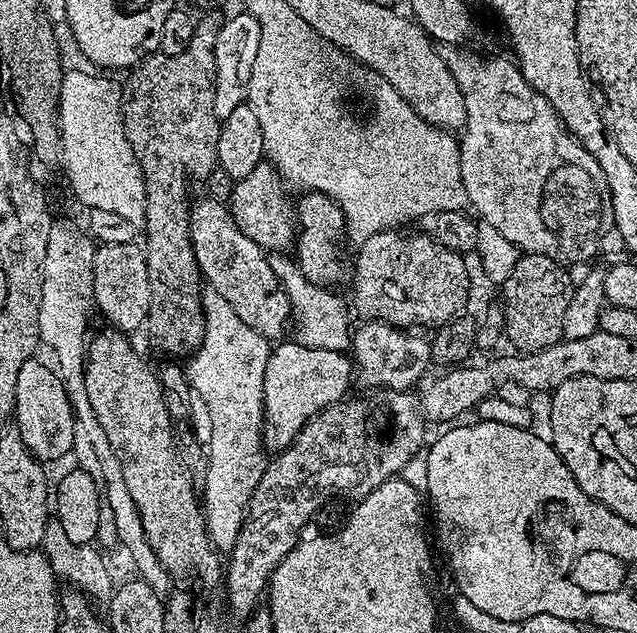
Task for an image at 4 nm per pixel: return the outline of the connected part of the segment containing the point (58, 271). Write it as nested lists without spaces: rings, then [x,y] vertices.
[[[53,224],[50,239],[46,243],[46,259],[44,260],[44,278],[42,279],[42,307],[38,307],[38,327],[40,340],[52,348],[56,356],[55,368],[64,381],[66,395],[72,404],[75,420],[82,431],[86,431],[95,454],[101,464],[102,497],[114,511],[114,522],[117,528],[117,539],[121,546],[128,548],[132,561],[136,564],[135,576],[154,587],[157,593],[169,592],[170,578],[158,563],[158,557],[146,539],[146,531],[140,522],[138,507],[134,507],[134,499],[130,499],[130,491],[126,491],[126,479],[122,479],[122,467],[110,447],[110,439],[106,439],[106,431],[98,423],[94,411],[90,407],[90,399],[86,399],[86,383],[84,382],[84,359],[86,342],[89,340],[88,320],[94,315],[94,257],[97,242],[83,228],[75,229],[72,225]]]

